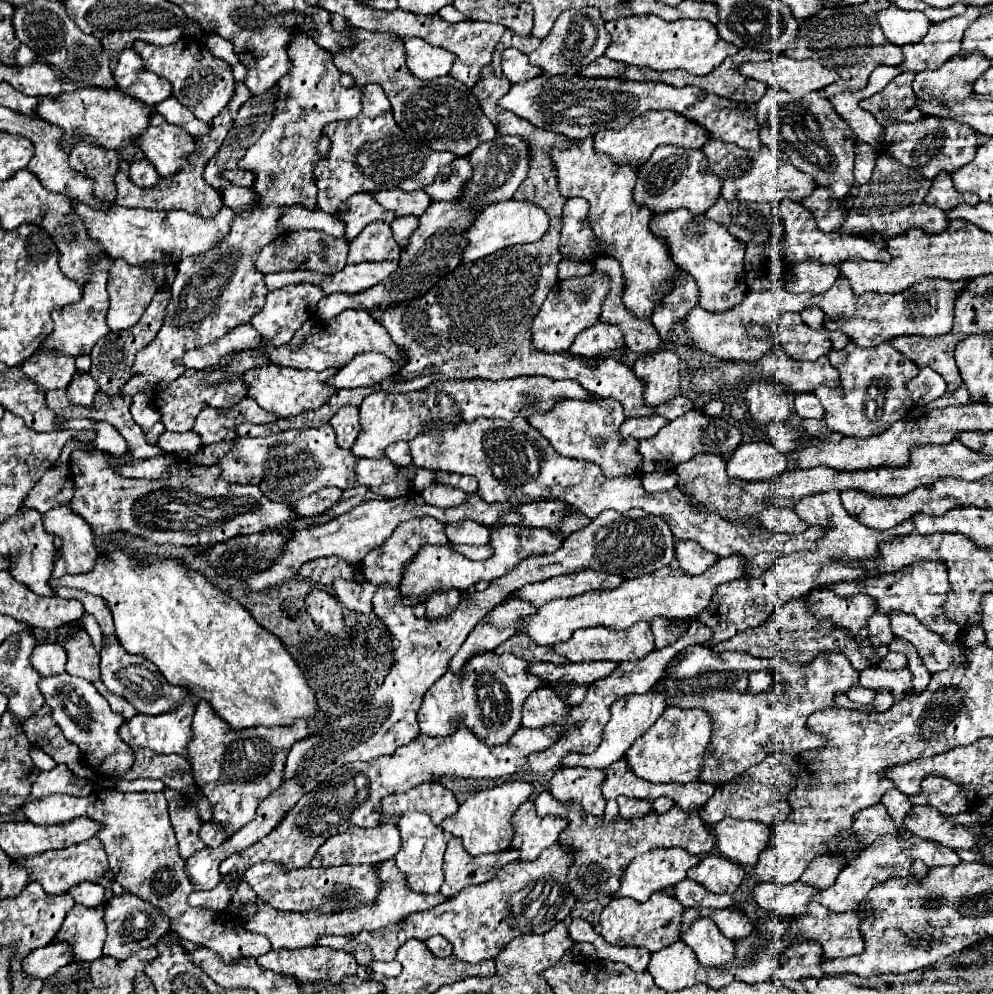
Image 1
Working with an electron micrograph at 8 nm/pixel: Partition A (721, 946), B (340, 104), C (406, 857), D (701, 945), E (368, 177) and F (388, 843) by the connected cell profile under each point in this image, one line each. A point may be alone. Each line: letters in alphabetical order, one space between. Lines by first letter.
A D
B
C
E
F

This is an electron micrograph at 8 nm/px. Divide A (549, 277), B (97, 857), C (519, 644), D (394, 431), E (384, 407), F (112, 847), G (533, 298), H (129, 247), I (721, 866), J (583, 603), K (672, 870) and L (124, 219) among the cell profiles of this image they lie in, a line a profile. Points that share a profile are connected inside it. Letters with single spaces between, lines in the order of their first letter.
A G
B
C
D E
F
H L
I
J
K

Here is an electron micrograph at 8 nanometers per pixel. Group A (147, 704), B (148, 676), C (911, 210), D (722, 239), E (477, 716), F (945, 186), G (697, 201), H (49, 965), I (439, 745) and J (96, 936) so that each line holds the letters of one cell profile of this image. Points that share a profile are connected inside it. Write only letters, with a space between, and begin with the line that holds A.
A B
C
D
E
F
G
H
I
J

